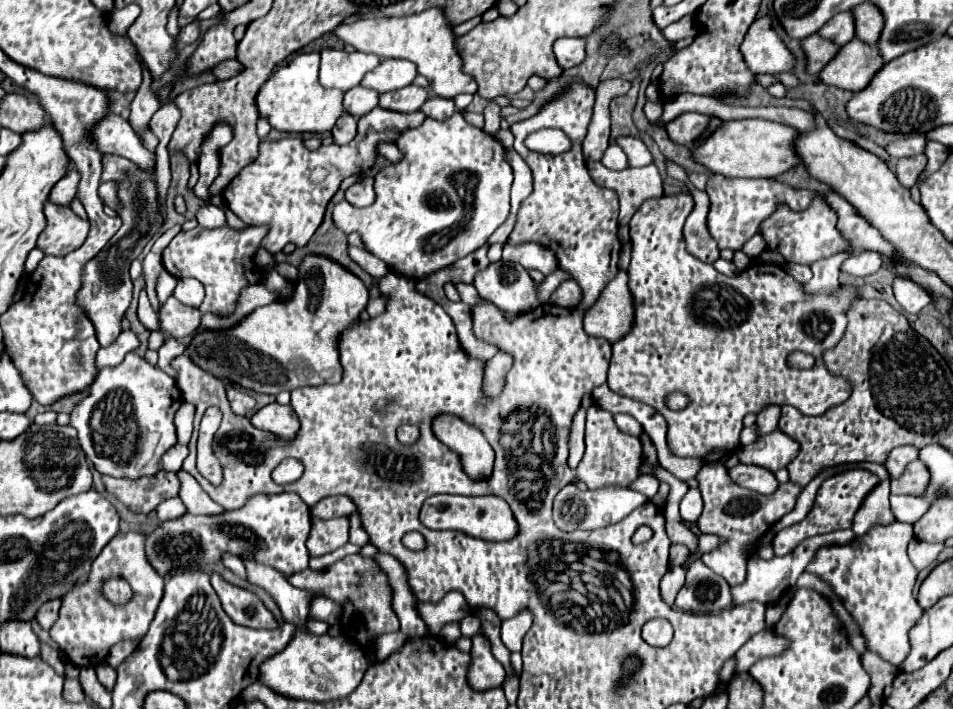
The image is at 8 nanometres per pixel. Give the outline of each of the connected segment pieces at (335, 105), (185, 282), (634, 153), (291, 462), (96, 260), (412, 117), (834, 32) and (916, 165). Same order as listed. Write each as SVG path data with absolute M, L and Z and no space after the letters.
M300 53L290 63L278 67L260 87L256 95L256 107L258 113L268 119L272 129L288 133L304 133L304 131L324 133L334 127L336 119L344 113L342 107L344 93L338 89L324 89L318 83L318 67L320 67L318 53Z
M186 277L186 279L178 279L176 283L176 289L172 293L178 301L182 301L184 305L190 305L190 307L200 307L202 301L204 301L204 287L200 285L200 281L192 279L192 277Z
M618 137L616 145L620 145L622 151L626 153L630 167L644 167L644 165L652 163L652 155L640 139L636 139L636 137Z
M286 458L272 472L272 479L281 485L298 480L304 472L303 465L294 458Z
M104 155L102 181L110 181L110 179L124 181L124 193L120 193L124 201L122 201L122 209L118 211L124 225L108 241L108 245L84 265L82 279L80 279L82 285L80 291L76 293L76 305L92 321L100 347L108 347L120 335L120 321L132 301L132 279L128 275L130 263L142 253L144 245L158 235L164 223L158 213L156 183L148 181L148 177L144 177L144 173L140 173L140 169L132 165L132 161L118 155Z
M374 107L368 115L358 119L358 133L348 145L322 145L316 151L308 151L302 139L280 139L280 141L260 141L260 153L256 161L246 165L224 189L222 197L230 211L238 215L246 225L258 227L268 225L268 233L262 239L264 249L278 253L284 245L294 243L296 247L306 247L316 229L320 227L326 205L338 191L340 183L348 175L362 173L368 169L376 151L372 147L378 141L394 141L404 129L418 127L424 121L424 113L398 113L382 107Z
M836 13L820 31L818 35L824 39L830 39L836 45L846 45L852 37L854 29L852 29L852 13Z
M914 155L906 159L898 159L894 165L894 171L896 171L900 185L910 189L916 183L918 175L924 171L924 167L926 167L926 155Z

